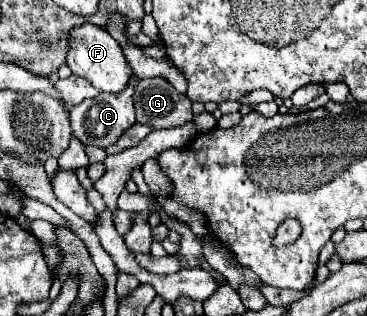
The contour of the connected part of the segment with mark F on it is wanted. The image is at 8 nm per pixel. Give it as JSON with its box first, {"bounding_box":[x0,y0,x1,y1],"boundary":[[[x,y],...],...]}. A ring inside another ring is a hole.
{"bounding_box":[67,23,133,93],"boundary":[[[85,23],[83,27],[75,27],[69,35],[69,53],[67,53],[67,65],[69,69],[87,79],[95,89],[105,91],[105,93],[121,93],[127,83],[133,77],[133,69],[129,65],[129,61],[123,55],[121,45],[101,27],[93,25],[93,23]]]}

